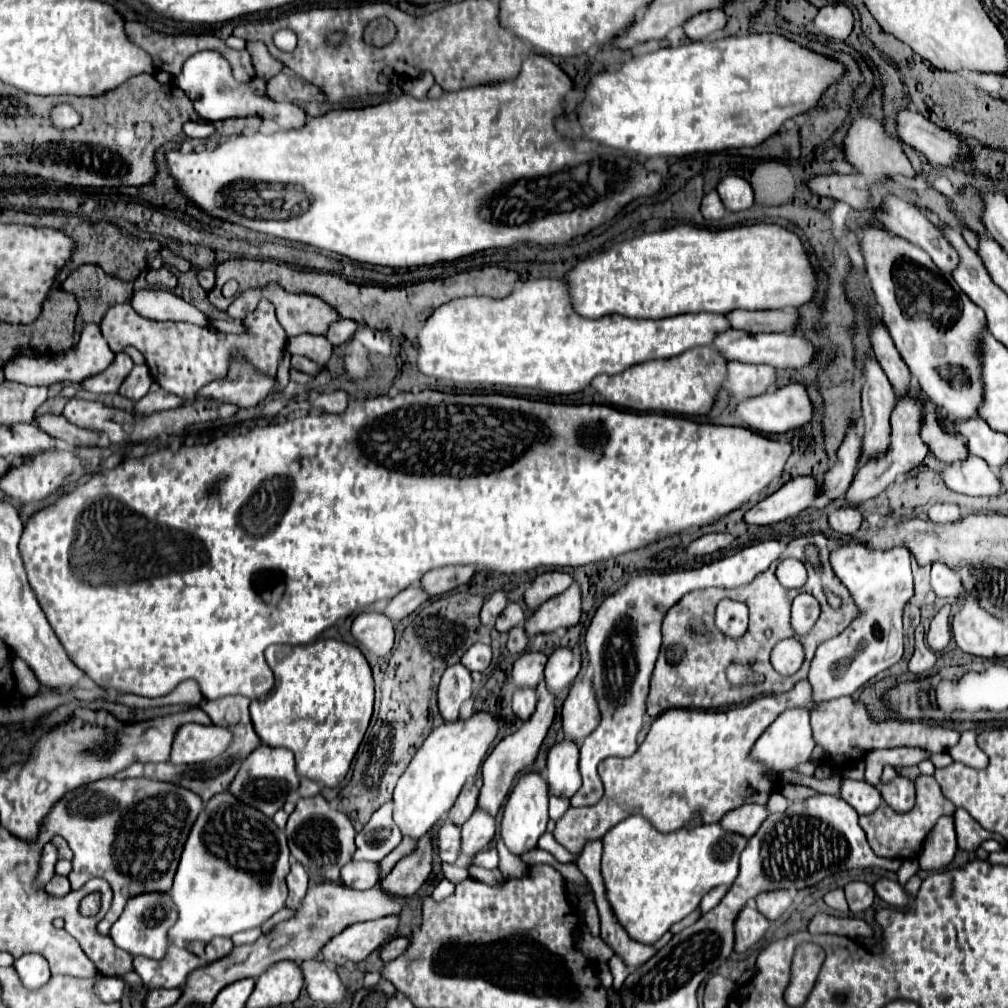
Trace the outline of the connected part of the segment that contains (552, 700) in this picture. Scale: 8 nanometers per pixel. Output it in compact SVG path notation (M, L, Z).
M542 681L538 687L536 687L536 693L538 693L538 703L536 703L536 709L532 713L532 717L528 717L528 721L512 735L504 737L496 747L494 751L488 755L488 759L484 761L482 765L482 779L484 779L484 785L480 789L480 795L478 795L478 809L490 813L492 817L496 817L498 809L502 807L504 799L508 797L510 789L512 789L512 783L514 779L526 771L530 767L530 763L536 759L538 755L538 749L546 737L546 731L548 727L552 725L554 717L556 717L556 697L548 691L546 683Z

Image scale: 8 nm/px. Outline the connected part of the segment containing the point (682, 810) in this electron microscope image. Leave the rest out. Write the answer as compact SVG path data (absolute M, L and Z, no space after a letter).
M798 681L786 693L764 695L720 711L664 711L656 717L644 743L632 757L610 757L600 763L598 773L604 783L604 797L592 807L570 807L556 821L554 839L578 857L588 841L602 839L608 829L630 815L642 815L660 833L672 833L686 827L696 811L702 813L704 823L716 823L724 813L744 803L766 805L778 773L752 761L750 749L784 709L810 705L810 697L810 683Z

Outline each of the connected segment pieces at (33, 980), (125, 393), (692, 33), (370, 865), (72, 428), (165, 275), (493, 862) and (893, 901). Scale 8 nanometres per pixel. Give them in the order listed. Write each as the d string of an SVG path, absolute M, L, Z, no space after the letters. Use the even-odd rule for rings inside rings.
M26 953L14 961L14 969L18 971L24 987L40 989L50 979L48 961L38 953Z
M134 365L134 369L128 373L128 377L120 385L120 395L132 401L140 401L152 385L152 375L146 365Z
M722 9L704 11L704 13L698 13L692 19L688 19L686 25L684 25L684 31L686 31L686 35L690 39L702 41L702 39L710 37L714 31L724 29L726 23L728 23L728 17L726 17L726 13Z
M350 861L342 869L342 881L352 889L372 889L380 881L378 861Z
M44 413L36 417L38 427L48 433L54 439L60 439L68 445L96 445L98 443L98 433L88 431L88 429L80 429L72 423L66 421L64 415L52 415L52 413Z
M164 267L150 269L146 273L146 281L148 281L150 287L166 287L166 289L176 287L176 277L168 269L164 269Z
M490 847L490 849L482 851L480 855L476 855L476 857L474 857L474 863L476 863L476 865L482 865L482 867L486 867L486 869L498 867L498 851L496 851L496 847Z
M882 877L880 881L876 881L874 891L876 891L876 895L878 895L882 901L886 901L888 905L894 905L894 907L898 907L898 909L906 909L906 907L914 905L914 899L910 899L910 897L904 893L904 889L900 887L900 883L896 883L896 881L892 881L892 879Z

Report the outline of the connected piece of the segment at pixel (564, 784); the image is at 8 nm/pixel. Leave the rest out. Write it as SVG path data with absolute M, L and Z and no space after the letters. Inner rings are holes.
M564 739L550 749L544 775L554 795L572 797L580 789L582 777L578 771L578 753L578 743L570 739Z

